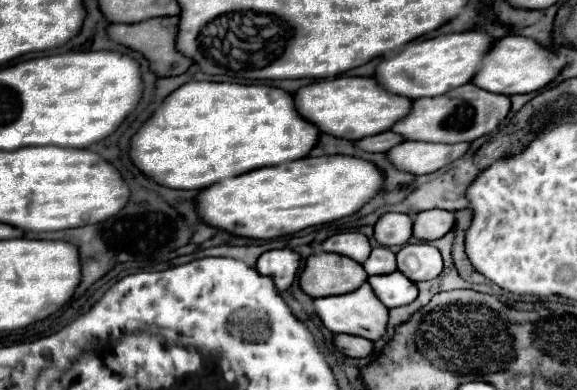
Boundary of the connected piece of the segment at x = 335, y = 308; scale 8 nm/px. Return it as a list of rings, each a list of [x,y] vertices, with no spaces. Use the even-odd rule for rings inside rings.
[[[364,283],[360,289],[346,293],[346,295],[334,295],[334,297],[320,297],[314,299],[314,313],[320,317],[326,329],[332,333],[348,333],[358,335],[366,339],[378,339],[388,323],[388,309],[376,299],[376,295],[370,291],[370,285]]]

